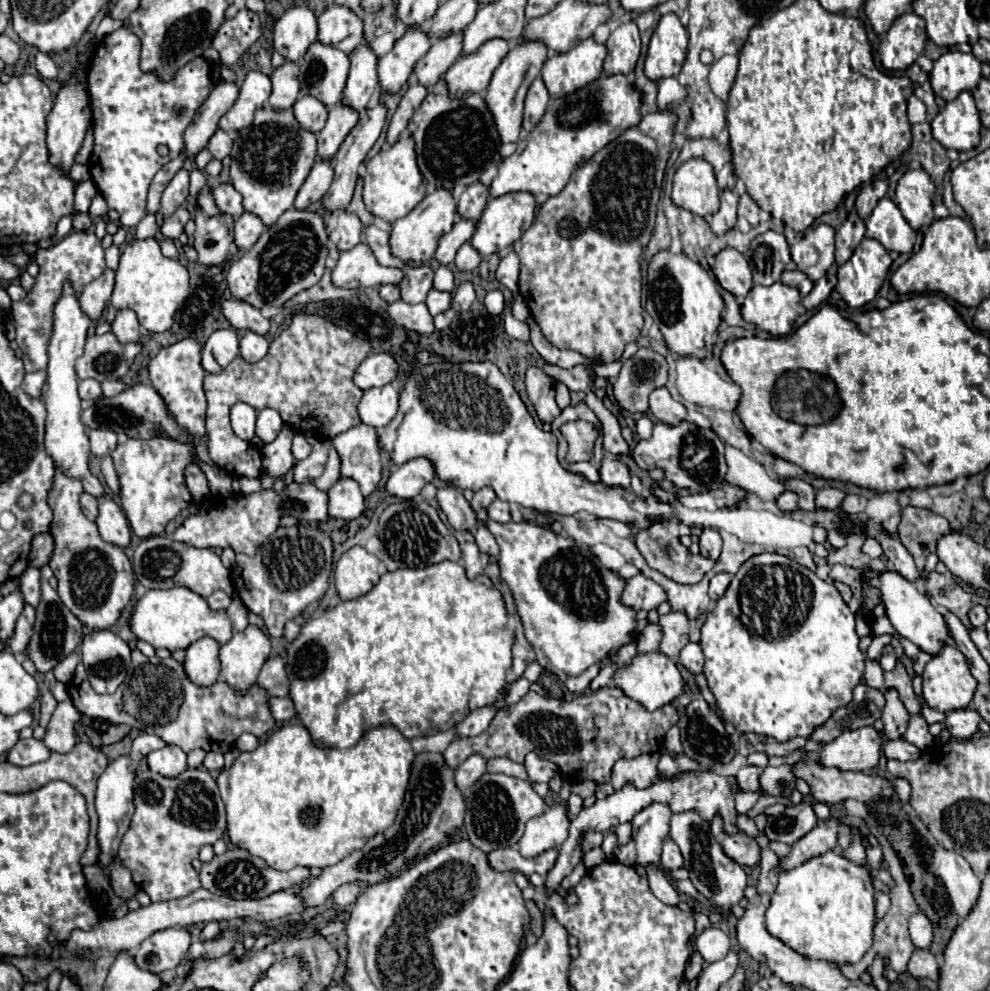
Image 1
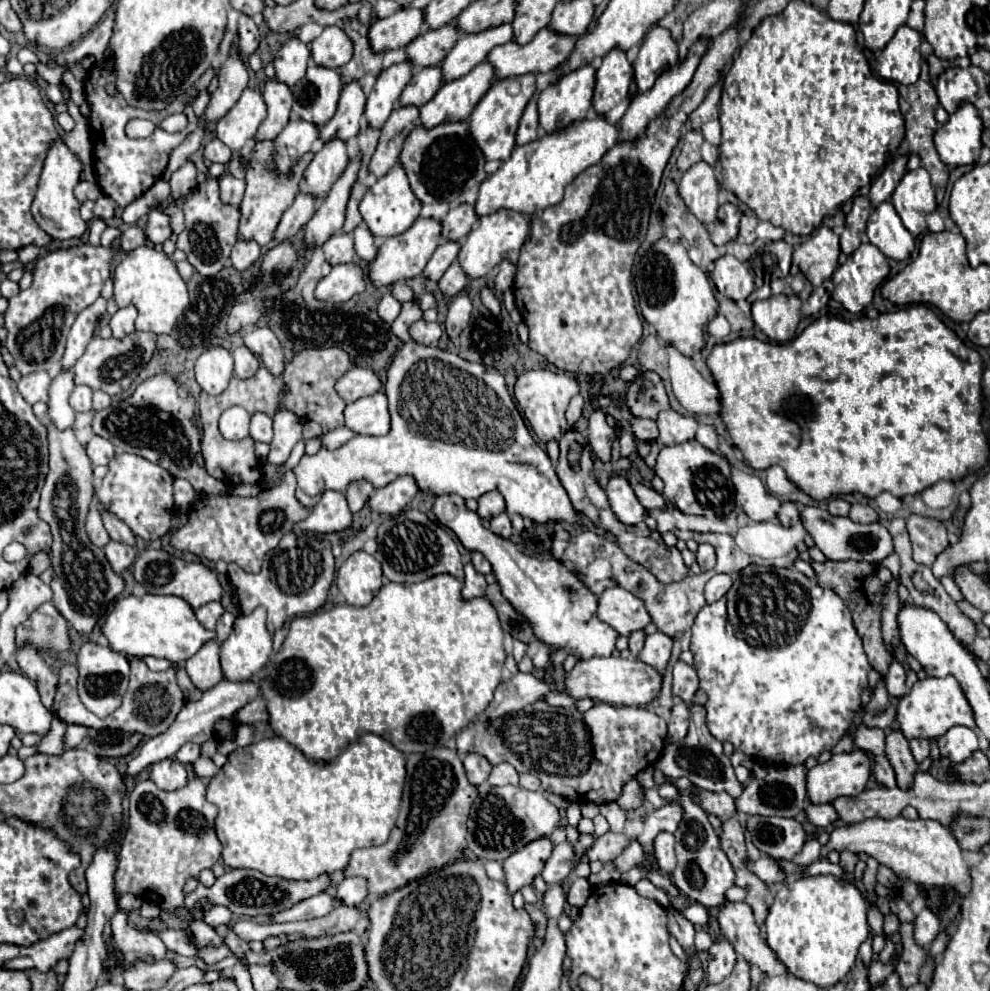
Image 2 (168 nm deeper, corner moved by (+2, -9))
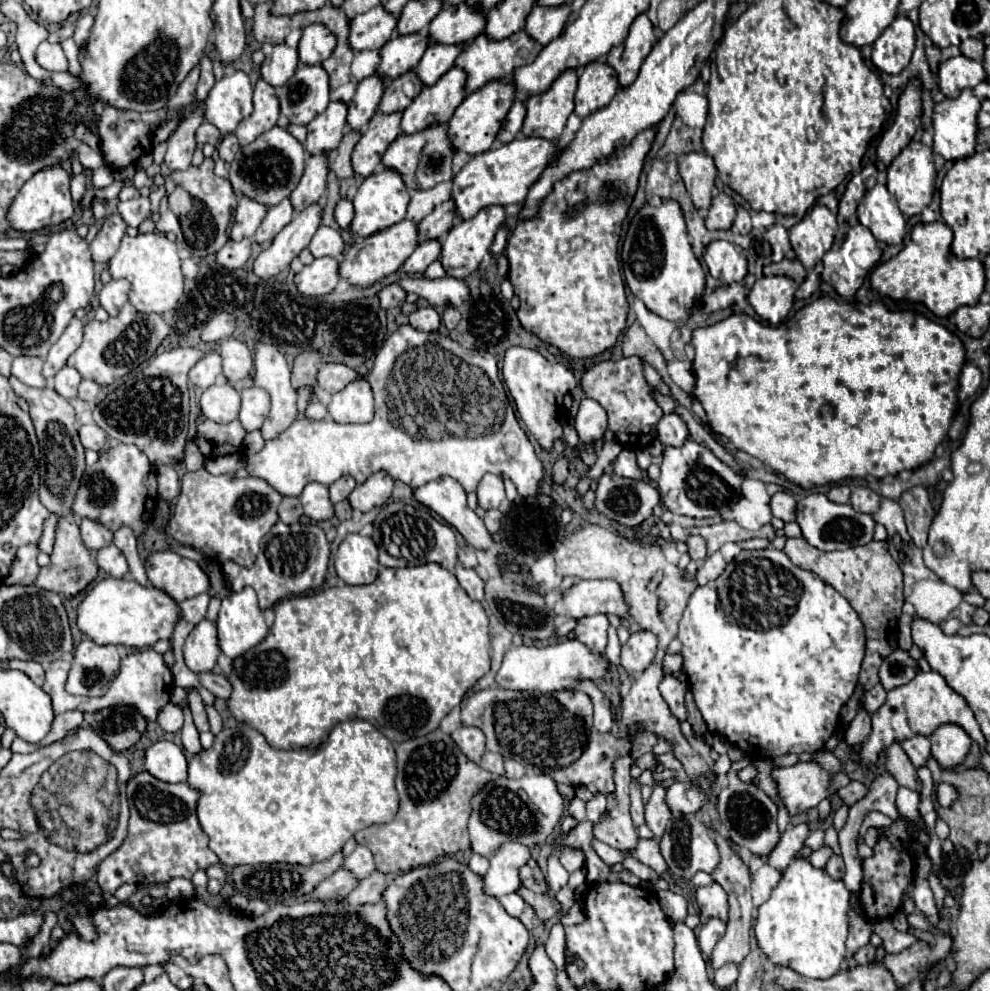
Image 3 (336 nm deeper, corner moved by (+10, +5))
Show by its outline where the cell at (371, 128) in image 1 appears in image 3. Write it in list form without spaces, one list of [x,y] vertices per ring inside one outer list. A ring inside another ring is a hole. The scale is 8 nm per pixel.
[[[319,202],[301,212],[295,212],[291,222],[275,236],[273,244],[257,256],[253,272],[263,280],[281,274],[291,264],[291,260],[311,242],[315,230],[321,226],[321,214],[323,208]]]

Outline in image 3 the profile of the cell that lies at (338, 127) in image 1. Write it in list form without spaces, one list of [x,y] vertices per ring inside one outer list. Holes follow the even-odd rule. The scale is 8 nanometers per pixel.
[[[327,152],[309,154],[307,162],[305,162],[305,172],[303,172],[297,188],[291,192],[291,204],[297,212],[307,208],[309,204],[317,202],[325,194],[327,174],[329,174]]]

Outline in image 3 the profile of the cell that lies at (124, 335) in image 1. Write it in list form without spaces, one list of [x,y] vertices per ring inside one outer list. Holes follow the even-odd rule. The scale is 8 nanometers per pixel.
[[[111,280],[99,292],[99,302],[109,312],[109,316],[117,316],[117,312],[127,302],[127,294],[129,294],[129,282],[127,280]]]

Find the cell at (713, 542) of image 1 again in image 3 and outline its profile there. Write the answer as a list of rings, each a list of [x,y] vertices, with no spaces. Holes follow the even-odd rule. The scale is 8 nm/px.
[[[689,536],[687,538],[687,546],[689,546],[689,556],[697,562],[705,560],[707,556],[707,546],[705,546],[705,540],[701,540],[701,536]]]

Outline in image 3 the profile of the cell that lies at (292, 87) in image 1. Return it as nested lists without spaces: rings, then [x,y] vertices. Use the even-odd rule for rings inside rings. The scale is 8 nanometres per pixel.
[[[259,78],[255,84],[253,104],[255,104],[253,114],[247,116],[235,130],[235,136],[239,138],[241,146],[251,144],[257,136],[273,128],[279,120],[279,100],[277,100],[275,88],[263,78]]]

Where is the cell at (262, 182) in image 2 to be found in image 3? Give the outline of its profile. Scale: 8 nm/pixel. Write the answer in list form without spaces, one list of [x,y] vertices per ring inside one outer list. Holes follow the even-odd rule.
[[[239,196],[239,206],[235,212],[235,222],[231,228],[231,240],[241,240],[241,238],[251,238],[255,230],[259,228],[261,220],[267,214],[265,204],[257,204],[255,200],[249,200],[249,196]]]

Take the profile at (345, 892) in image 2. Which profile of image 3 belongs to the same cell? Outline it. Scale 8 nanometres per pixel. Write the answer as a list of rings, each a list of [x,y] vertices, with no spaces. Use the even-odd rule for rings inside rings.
[[[357,846],[353,850],[351,856],[345,858],[343,868],[353,872],[357,876],[357,880],[363,880],[365,876],[371,876],[375,872],[375,862],[373,862],[373,854],[369,852],[369,848],[365,846]]]

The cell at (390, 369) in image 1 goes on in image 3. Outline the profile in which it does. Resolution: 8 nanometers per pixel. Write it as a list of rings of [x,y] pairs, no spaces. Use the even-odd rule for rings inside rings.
[[[337,362],[323,364],[319,368],[319,374],[317,374],[319,388],[323,388],[323,390],[327,390],[331,394],[339,392],[347,384],[351,384],[355,378],[357,378],[357,370],[355,368],[351,368],[347,364],[337,364]]]

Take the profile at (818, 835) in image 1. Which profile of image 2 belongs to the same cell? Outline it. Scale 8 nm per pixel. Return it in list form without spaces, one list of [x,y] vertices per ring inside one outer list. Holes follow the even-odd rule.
[[[903,816],[891,820],[869,818],[859,824],[835,828],[821,854],[827,856],[829,850],[865,852],[877,862],[889,866],[901,880],[913,880],[921,886],[955,888],[961,896],[969,892],[969,866],[963,860],[963,852],[953,838],[953,832],[933,820],[907,820]]]

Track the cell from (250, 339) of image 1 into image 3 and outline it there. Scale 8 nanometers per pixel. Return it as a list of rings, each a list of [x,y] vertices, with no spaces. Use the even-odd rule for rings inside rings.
[[[225,338],[221,342],[221,358],[223,358],[223,374],[227,380],[243,380],[251,374],[253,368],[253,352],[245,342],[237,338]]]

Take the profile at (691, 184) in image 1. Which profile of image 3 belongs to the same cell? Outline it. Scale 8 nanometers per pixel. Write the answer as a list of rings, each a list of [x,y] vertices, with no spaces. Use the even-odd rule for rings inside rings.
[[[689,152],[679,158],[679,176],[695,204],[695,208],[709,208],[711,190],[715,184],[715,164],[713,158],[699,152]]]

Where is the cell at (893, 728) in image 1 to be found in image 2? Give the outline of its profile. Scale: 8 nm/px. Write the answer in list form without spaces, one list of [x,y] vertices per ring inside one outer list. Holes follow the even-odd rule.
[[[899,730],[887,732],[887,748],[885,754],[895,770],[897,786],[901,790],[909,790],[913,784],[913,776],[917,772],[917,762],[913,760],[913,754],[909,750],[907,738]]]

